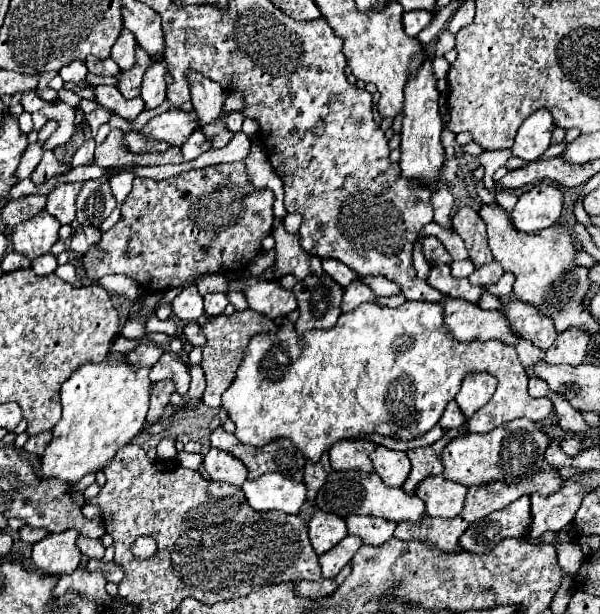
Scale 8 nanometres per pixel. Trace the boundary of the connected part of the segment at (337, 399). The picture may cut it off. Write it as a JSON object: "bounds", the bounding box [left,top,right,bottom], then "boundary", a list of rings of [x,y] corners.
{"bounds":[223,301,553,461],"boundary":[[[407,301],[403,303],[401,307],[397,309],[391,309],[391,307],[381,307],[377,303],[367,303],[367,305],[359,305],[355,311],[351,313],[343,313],[337,321],[337,325],[333,329],[311,329],[307,331],[305,335],[301,335],[301,339],[297,337],[295,333],[295,327],[293,323],[283,317],[279,321],[279,329],[275,333],[269,333],[269,335],[255,335],[251,337],[247,349],[245,349],[245,357],[243,357],[243,363],[241,367],[237,369],[237,377],[235,381],[231,383],[231,387],[223,393],[223,407],[229,411],[231,419],[235,421],[237,429],[235,429],[235,435],[239,437],[241,443],[247,443],[247,445],[255,445],[255,447],[263,447],[267,445],[269,441],[277,439],[277,437],[289,437],[301,451],[307,459],[315,459],[319,461],[323,451],[327,451],[333,443],[341,441],[341,439],[361,439],[359,433],[379,433],[379,435],[385,435],[385,437],[391,437],[391,439],[413,439],[413,437],[419,437],[419,435],[425,435],[431,427],[435,427],[447,407],[447,403],[451,399],[455,399],[457,391],[459,391],[459,385],[463,381],[465,375],[469,373],[475,373],[475,371],[487,371],[491,373],[499,385],[497,385],[497,393],[494,393],[489,402],[478,410],[471,419],[467,420],[468,431],[470,433],[489,433],[491,429],[507,423],[507,421],[513,421],[517,417],[527,417],[531,421],[543,421],[547,419],[551,413],[553,413],[553,407],[551,407],[551,401],[549,399],[533,399],[529,393],[527,393],[527,373],[517,357],[517,351],[515,347],[511,345],[505,345],[505,343],[499,343],[499,341],[487,341],[487,343],[463,343],[463,341],[457,341],[443,325],[443,307],[441,305],[435,305],[435,303],[427,303],[427,301]]]}

